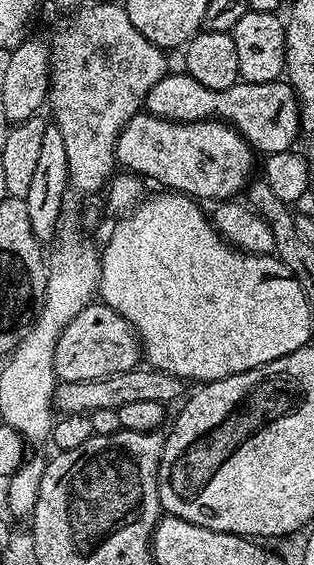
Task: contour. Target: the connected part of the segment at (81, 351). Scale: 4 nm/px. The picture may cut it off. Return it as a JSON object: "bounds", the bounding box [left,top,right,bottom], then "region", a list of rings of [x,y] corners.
{"bounds":[51,304,143,382],"region":[[[90,304],[87,308],[83,308],[83,312],[79,312],[79,316],[75,316],[75,320],[71,320],[71,324],[67,324],[67,328],[63,328],[63,332],[56,335],[51,347],[53,367],[58,379],[63,382],[95,380],[96,378],[106,378],[115,372],[135,370],[138,369],[143,358],[141,340],[137,336],[137,331],[133,329],[133,325],[123,316],[119,316],[119,312],[115,312],[104,304]]]}

